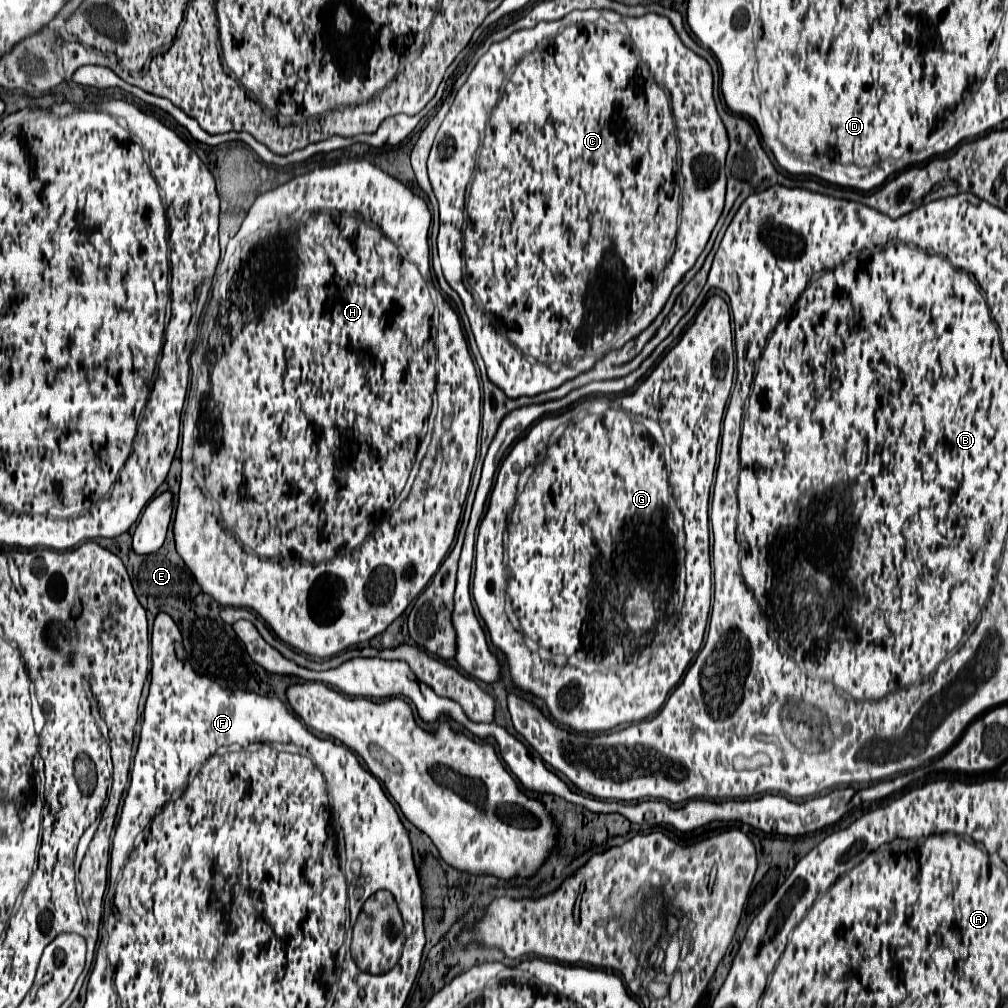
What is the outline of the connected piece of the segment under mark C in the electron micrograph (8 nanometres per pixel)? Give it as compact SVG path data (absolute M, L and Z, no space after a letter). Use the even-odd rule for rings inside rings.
M575 10L561 20L539 22L531 30L521 30L501 42L495 42L489 52L481 56L467 82L459 88L455 102L435 136L427 162L429 180L439 202L439 260L449 286L465 304L489 380L509 398L535 396L559 388L565 380L587 372L613 346L621 348L625 342L639 336L661 312L675 284L695 264L721 216L725 202L727 148L727 132L713 100L711 66L705 58L697 56L679 42L679 36L673 32L673 26L665 16L645 14L639 18L623 18L609 10ZM465 278L481 302L475 302L473 294L465 286ZM493 316L503 322L507 334L501 334L495 328Z

